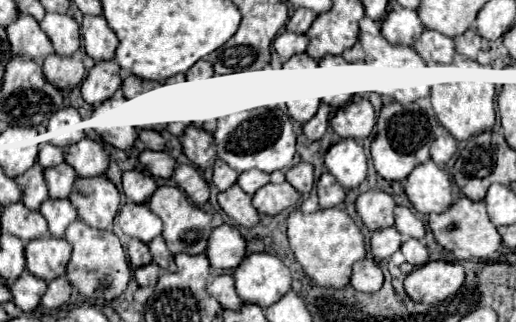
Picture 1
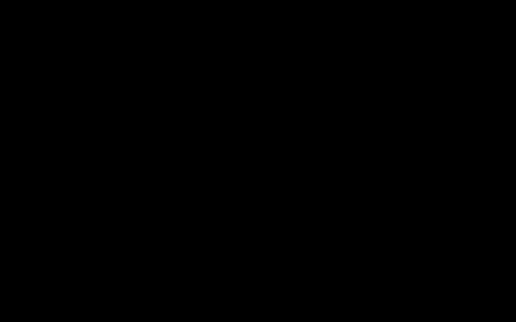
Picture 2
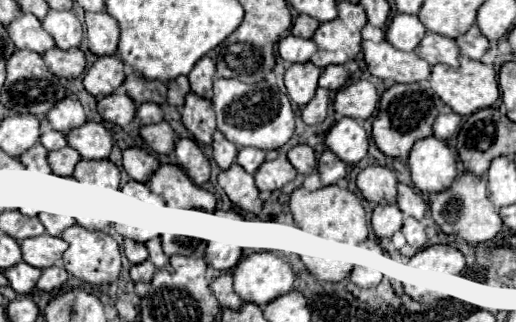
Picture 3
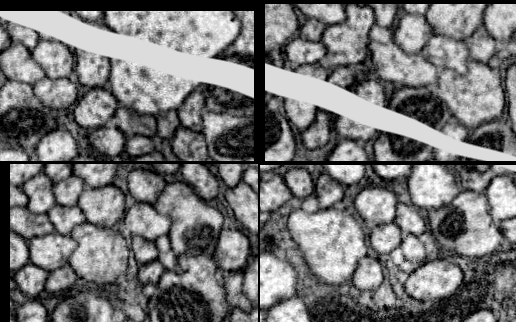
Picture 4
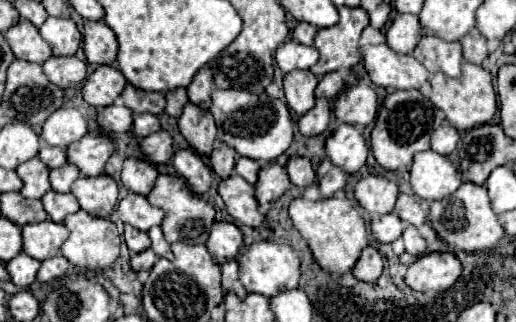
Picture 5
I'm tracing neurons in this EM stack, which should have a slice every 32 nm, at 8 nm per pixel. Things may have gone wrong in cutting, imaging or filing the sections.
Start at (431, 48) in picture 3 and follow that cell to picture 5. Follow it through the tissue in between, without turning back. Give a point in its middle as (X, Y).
(439, 57)

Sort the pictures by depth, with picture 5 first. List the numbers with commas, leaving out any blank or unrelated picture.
5, 4, 3, 1

